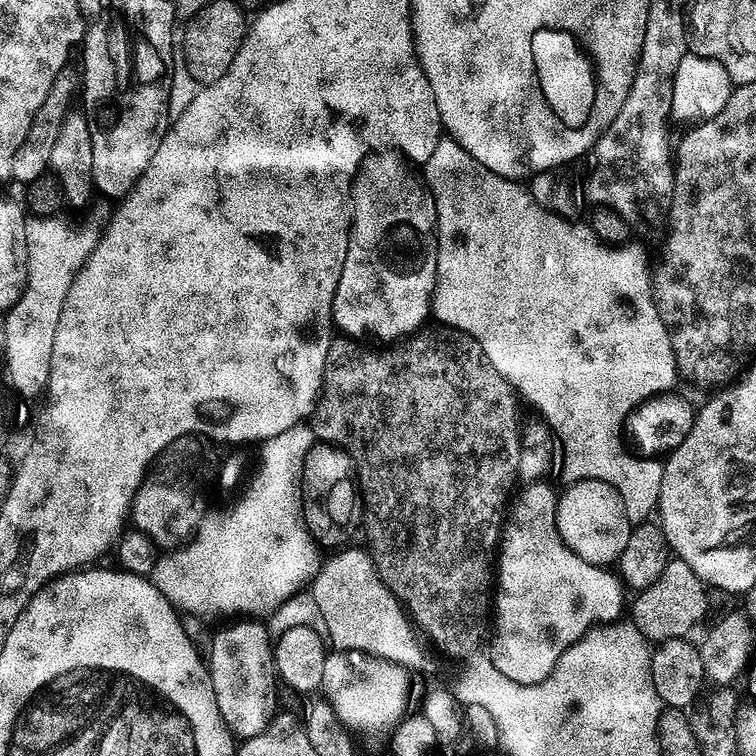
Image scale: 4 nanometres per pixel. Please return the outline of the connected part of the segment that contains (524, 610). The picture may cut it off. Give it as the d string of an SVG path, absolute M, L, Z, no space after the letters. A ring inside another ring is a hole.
M528 482L515 493L498 545L498 587L494 592L494 631L490 636L492 665L510 682L540 684L556 663L597 626L608 626L625 615L625 585L607 567L584 561L563 541L556 525L558 492L545 482Z

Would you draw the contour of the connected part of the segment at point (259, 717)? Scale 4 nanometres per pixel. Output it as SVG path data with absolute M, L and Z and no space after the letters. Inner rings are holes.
M256 618L237 620L240 620L237 624L220 628L213 636L211 633L206 644L206 663L222 718L233 737L245 741L266 730L276 715L278 705L275 684L277 686L278 677L273 665L274 640L267 627Z

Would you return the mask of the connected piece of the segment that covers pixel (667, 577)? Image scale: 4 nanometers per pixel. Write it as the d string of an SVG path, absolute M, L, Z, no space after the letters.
M669 559L658 582L650 582L650 586L635 593L636 601L630 604L631 623L649 642L679 640L692 634L688 632L694 631L703 622L708 612L708 595L710 592L704 581L694 574L694 570L690 570L690 566L686 566L684 560Z

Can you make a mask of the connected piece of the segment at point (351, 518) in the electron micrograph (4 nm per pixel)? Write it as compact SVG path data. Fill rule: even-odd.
M317 442L306 454L304 465L300 471L300 499L304 510L304 524L308 528L312 539L321 549L336 550L347 545L352 535L357 535L362 524L362 508L358 503L358 484L354 479L354 465L352 459L343 448L334 444Z

